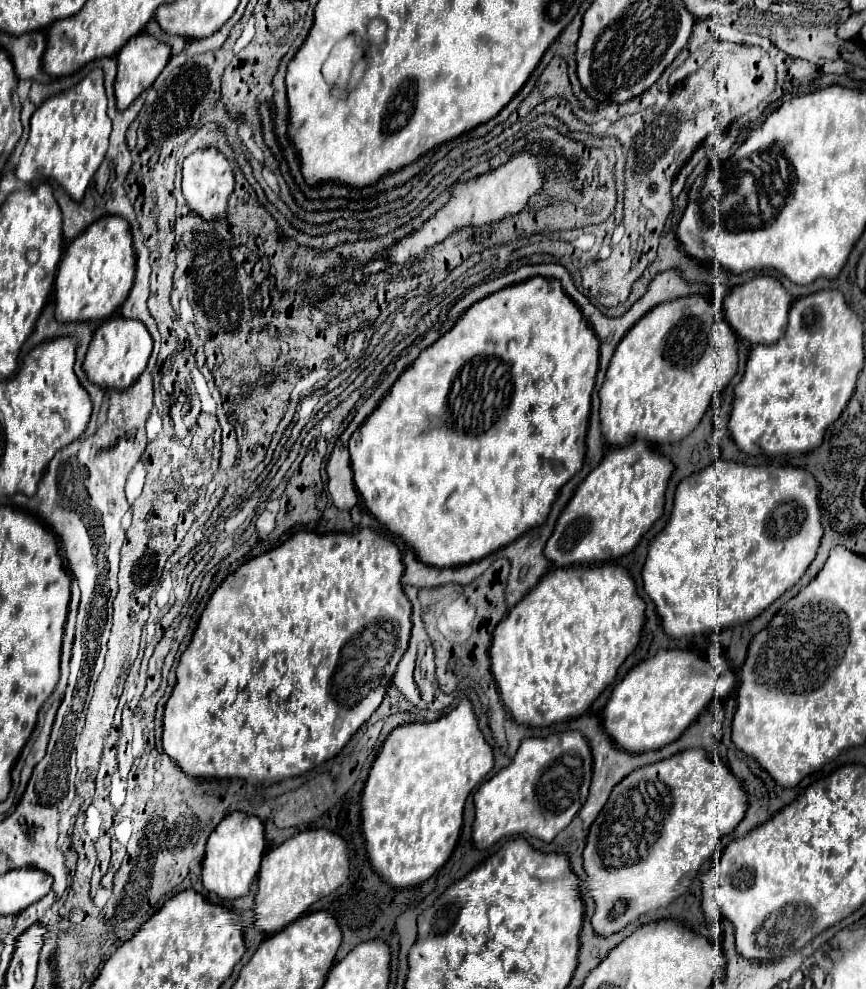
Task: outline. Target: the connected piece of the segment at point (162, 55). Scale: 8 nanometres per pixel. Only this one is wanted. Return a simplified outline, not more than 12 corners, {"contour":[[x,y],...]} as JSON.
{"contour":[[147,31],[117,53],[117,109],[127,109],[171,59]]}

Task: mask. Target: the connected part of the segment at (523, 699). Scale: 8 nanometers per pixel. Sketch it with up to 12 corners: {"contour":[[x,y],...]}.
{"contour":[[625,567],[549,571],[497,625],[517,723],[583,715],[635,651]]}

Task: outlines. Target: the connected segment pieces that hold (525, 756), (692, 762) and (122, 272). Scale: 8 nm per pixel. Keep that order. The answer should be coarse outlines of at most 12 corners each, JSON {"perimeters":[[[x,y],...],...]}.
{"perimeters":[[[577,731],[525,739],[473,797],[475,845],[553,841],[587,801]],[[687,749],[627,775],[583,851],[601,937],[683,895],[743,779]],[[107,215],[65,251],[55,317],[113,317],[135,283],[129,223]]]}

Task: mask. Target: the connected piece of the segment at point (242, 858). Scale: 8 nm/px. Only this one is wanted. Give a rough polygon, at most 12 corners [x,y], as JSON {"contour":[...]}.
{"contour":[[229,813],[211,833],[203,887],[249,893],[265,853],[259,817]]}

